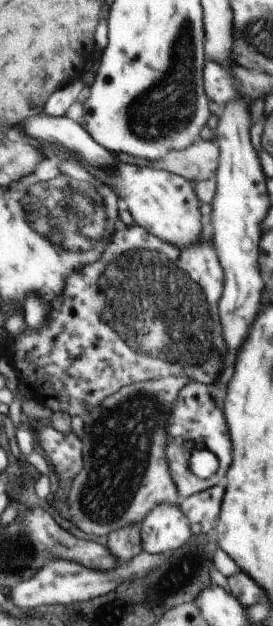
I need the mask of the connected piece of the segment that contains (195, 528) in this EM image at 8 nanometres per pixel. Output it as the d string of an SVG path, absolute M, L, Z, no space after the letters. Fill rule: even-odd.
M212 486L210 489L179 499L178 507L190 522L192 535L210 534L220 515L225 489Z

